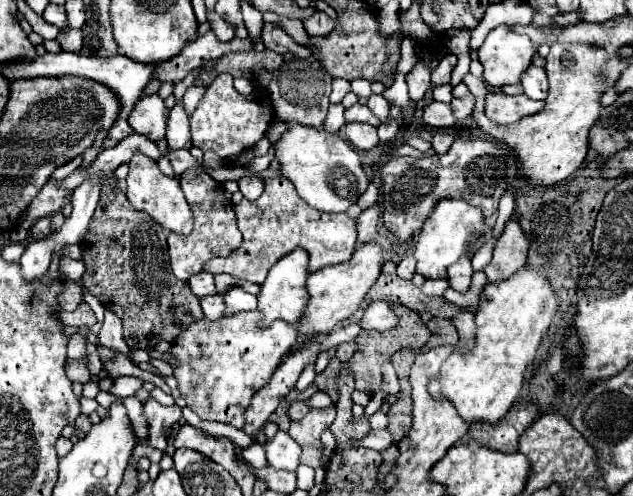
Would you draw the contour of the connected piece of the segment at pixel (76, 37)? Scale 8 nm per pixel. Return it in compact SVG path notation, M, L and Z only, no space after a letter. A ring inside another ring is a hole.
M61 30L57 36L57 42L63 50L79 52L83 48L83 32L81 30Z

